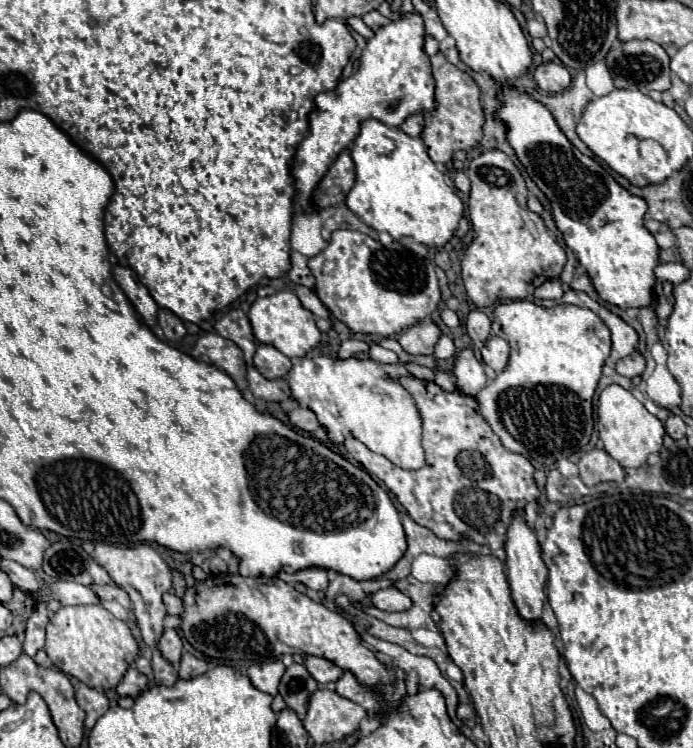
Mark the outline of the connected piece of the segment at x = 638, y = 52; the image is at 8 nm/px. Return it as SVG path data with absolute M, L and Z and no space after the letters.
M629 40L629 42L617 44L607 54L605 64L607 64L607 68L611 72L611 78L613 78L617 88L635 88L635 90L641 90L643 94L647 94L651 90L663 92L671 86L669 56L659 44L655 44L651 40Z

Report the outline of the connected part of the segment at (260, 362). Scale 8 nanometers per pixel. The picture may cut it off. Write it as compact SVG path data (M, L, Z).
M259 344L257 352L255 352L255 368L267 378L267 380L279 380L285 378L287 372L291 370L291 360L281 354L277 348L267 346L267 344Z

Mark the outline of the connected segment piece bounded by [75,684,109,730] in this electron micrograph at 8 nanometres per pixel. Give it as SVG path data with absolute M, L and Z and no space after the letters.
M79 684L75 690L75 700L81 706L81 710L85 710L87 718L85 718L85 728L91 730L93 724L97 722L99 716L103 716L109 710L109 700L101 690L93 690L85 684Z

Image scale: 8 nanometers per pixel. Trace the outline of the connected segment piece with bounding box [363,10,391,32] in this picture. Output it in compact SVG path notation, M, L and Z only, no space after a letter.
M373 10L373 12L369 12L369 14L363 16L363 22L365 22L373 32L377 32L383 24L389 24L391 20L389 20L387 16L383 16L379 10Z

